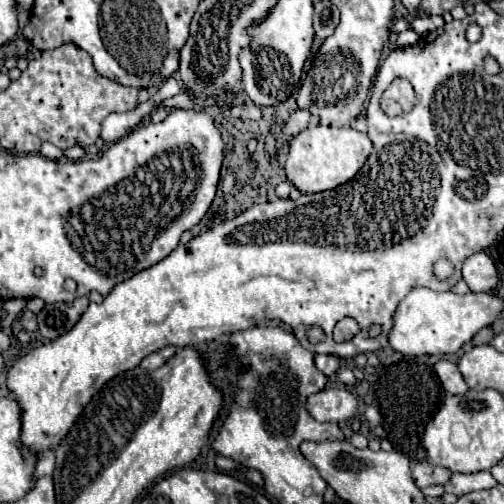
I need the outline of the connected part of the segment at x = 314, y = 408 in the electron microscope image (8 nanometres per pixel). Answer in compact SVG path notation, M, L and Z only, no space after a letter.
M328 387L308 399L308 411L316 421L348 421L358 411L358 397L348 389Z

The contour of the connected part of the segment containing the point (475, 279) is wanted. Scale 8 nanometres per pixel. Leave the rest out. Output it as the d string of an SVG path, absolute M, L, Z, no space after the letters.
M484 253L470 255L462 265L462 277L468 283L468 287L476 293L480 291L492 291L498 283L498 271L494 261Z

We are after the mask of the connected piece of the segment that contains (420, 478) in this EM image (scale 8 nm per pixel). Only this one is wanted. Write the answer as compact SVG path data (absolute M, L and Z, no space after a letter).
M420 461L414 465L414 483L424 489L428 485L440 485L440 483L446 483L450 479L450 471L446 467L438 467L430 461Z

